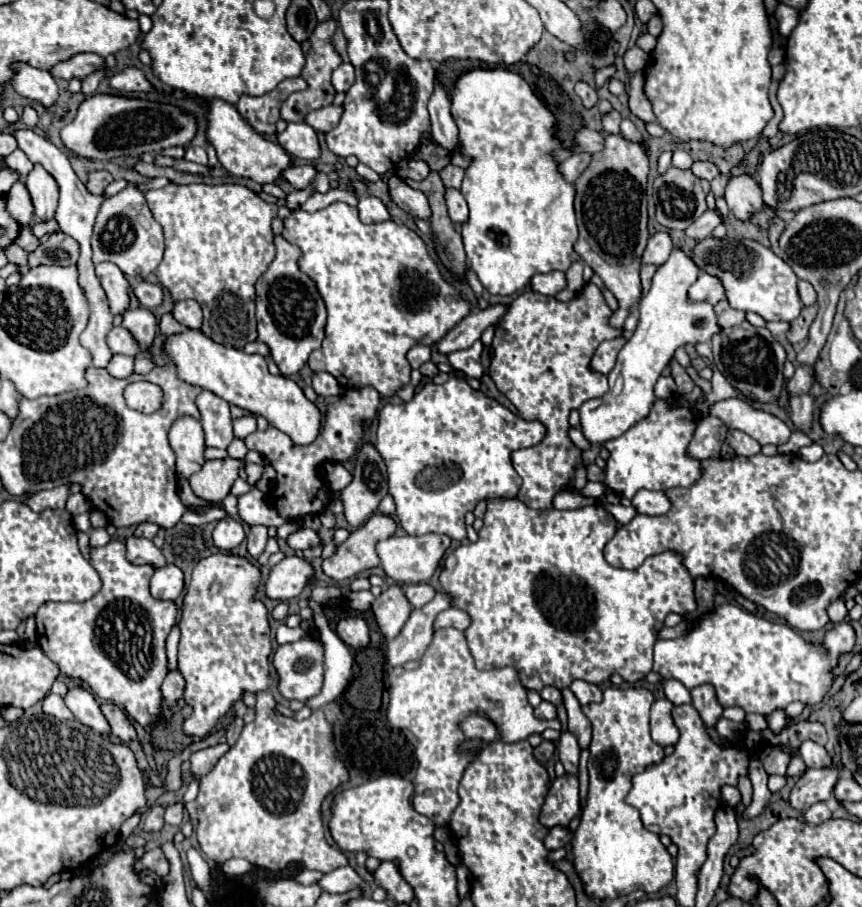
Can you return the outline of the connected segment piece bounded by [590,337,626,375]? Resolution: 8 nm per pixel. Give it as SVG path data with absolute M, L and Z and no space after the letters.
M616 337L616 339L610 339L610 341L600 343L598 349L594 351L594 357L590 361L590 367L594 371L600 371L600 373L608 375L608 371L612 371L614 363L616 363L616 355L624 347L624 343L626 343L624 337Z

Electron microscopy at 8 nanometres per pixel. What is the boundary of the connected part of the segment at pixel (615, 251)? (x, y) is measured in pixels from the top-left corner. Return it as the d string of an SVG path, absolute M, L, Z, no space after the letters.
M622 133L608 135L606 147L600 153L592 155L592 163L588 169L576 179L576 219L580 237L576 241L576 251L580 257L594 269L594 273L604 281L604 285L614 293L618 299L618 309L614 311L610 325L622 327L626 317L632 313L632 309L642 299L642 287L640 287L640 259L644 253L644 247L648 243L648 213L646 213L646 179L648 179L648 143L640 141L628 141Z

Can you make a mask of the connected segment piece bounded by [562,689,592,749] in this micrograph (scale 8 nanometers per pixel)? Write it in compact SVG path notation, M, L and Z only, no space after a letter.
M564 689L562 695L564 695L566 711L568 711L568 731L572 735L576 735L580 747L584 749L584 747L588 747L590 737L592 737L592 727L588 723L588 717L582 713L580 703L578 703L578 699L574 697L574 693L570 689Z

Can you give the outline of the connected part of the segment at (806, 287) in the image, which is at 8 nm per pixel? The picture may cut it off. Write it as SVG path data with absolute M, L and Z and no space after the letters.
M800 281L800 283L798 283L798 293L800 293L800 299L802 299L802 303L804 303L806 307L814 305L816 299L818 299L814 287L812 287L808 281Z

